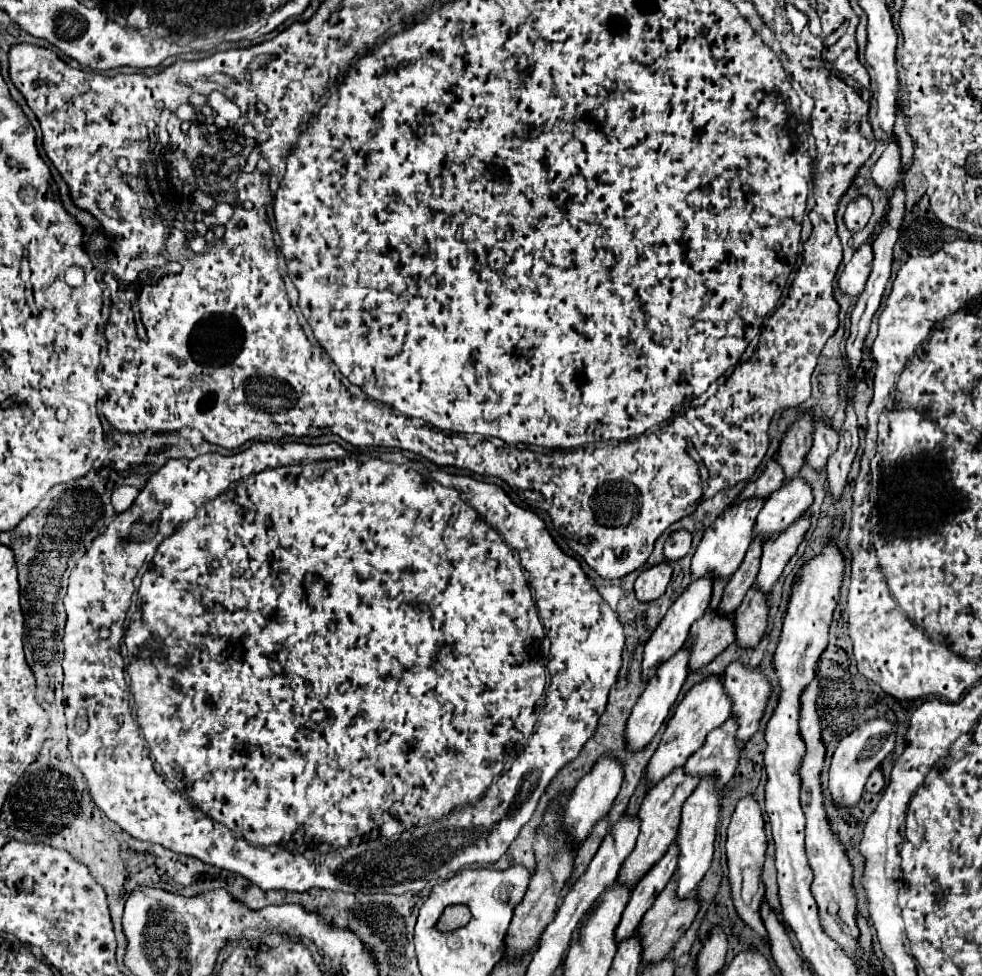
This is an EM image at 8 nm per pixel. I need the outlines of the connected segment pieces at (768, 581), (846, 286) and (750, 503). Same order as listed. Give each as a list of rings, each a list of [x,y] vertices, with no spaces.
[[[801,517],[797,523],[793,523],[793,527],[789,527],[789,531],[785,531],[785,535],[779,535],[777,539],[769,539],[769,543],[763,543],[761,567],[755,581],[763,595],[771,593],[783,567],[795,555],[807,529],[809,529],[809,519]]]
[[[863,243],[855,251],[853,259],[845,265],[839,277],[839,289],[849,297],[859,297],[865,291],[865,283],[871,273],[871,263],[873,263],[873,249],[869,243]]]
[[[747,499],[743,501],[741,505],[731,505],[729,509],[725,509],[723,515],[719,515],[719,519],[703,533],[703,539],[691,559],[691,575],[693,579],[699,579],[699,577],[713,577],[713,579],[719,579],[719,577],[731,577],[737,567],[741,565],[743,557],[745,557],[745,551],[753,539],[751,535],[751,529],[753,529],[753,523],[755,523],[755,517],[757,513],[761,511],[763,507],[763,499]]]

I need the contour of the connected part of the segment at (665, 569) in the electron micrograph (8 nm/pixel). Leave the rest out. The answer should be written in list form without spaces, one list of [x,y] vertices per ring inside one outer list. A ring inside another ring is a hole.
[[[667,563],[645,569],[635,581],[637,599],[641,603],[649,603],[649,601],[659,599],[665,593],[669,579],[671,579],[671,567]]]

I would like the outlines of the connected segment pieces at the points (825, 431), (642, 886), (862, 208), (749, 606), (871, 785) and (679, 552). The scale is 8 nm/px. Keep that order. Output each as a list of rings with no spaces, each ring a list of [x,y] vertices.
[[[817,423],[813,431],[813,447],[807,455],[807,465],[811,465],[817,473],[825,471],[827,459],[837,451],[839,435],[829,427],[829,423]]]
[[[671,845],[661,863],[657,863],[657,867],[653,867],[653,871],[649,871],[649,875],[645,875],[641,883],[637,883],[637,887],[631,891],[629,903],[621,915],[621,923],[615,929],[617,945],[637,931],[647,909],[653,905],[657,895],[665,889],[665,885],[673,877],[675,867],[677,867],[677,847]]]
[[[857,197],[847,205],[843,221],[851,233],[861,231],[871,217],[871,201],[867,197]]]
[[[753,585],[743,603],[733,613],[733,627],[735,627],[735,643],[743,649],[753,649],[759,645],[765,627],[767,627],[767,601]]]
[[[875,769],[871,775],[869,775],[869,781],[867,781],[867,785],[865,785],[865,789],[869,791],[869,793],[879,793],[881,789],[883,789],[883,785],[885,785],[885,781],[883,781],[883,775],[881,775],[881,771],[879,769]]]
[[[675,531],[667,541],[665,541],[665,559],[667,561],[677,561],[685,557],[691,549],[691,533],[689,531]]]

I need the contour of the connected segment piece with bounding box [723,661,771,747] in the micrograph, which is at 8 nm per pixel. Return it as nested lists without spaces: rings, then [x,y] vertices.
[[[739,661],[731,663],[723,675],[725,695],[731,699],[731,717],[737,721],[737,745],[743,747],[757,731],[767,697],[771,693],[769,681],[759,669],[749,671]]]

